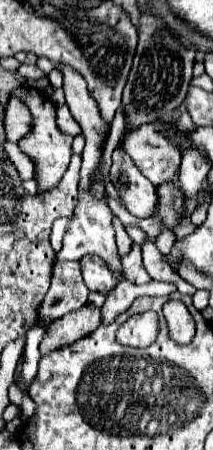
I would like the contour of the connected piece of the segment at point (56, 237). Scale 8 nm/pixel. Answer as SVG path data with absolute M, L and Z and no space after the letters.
M58 218L58 222L54 222L54 226L52 226L50 244L52 244L54 252L58 252L62 248L62 236L64 236L64 230L66 230L68 222L70 222L70 218Z

